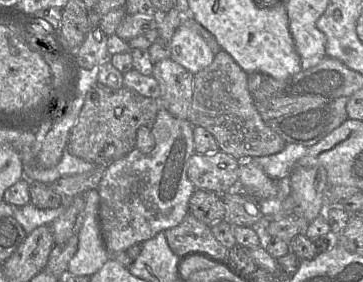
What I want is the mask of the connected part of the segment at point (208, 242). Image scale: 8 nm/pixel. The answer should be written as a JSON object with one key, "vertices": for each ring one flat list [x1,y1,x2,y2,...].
{"vertices":[[191,214,164,232,171,251,179,258,191,252,206,252,215,258,227,260,228,249,215,239,210,226]]}

